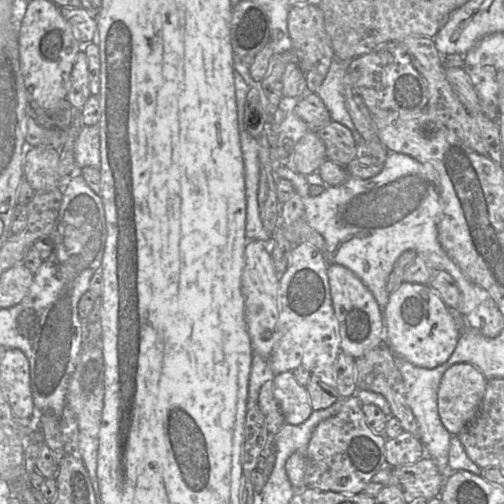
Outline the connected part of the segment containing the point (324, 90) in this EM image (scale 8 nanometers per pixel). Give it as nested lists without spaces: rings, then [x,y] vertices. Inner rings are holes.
[[[334,58],[316,94],[328,109],[331,119],[346,126],[352,132],[356,145],[359,145],[364,143],[364,139],[350,117],[343,95],[343,78],[346,73],[347,64]]]

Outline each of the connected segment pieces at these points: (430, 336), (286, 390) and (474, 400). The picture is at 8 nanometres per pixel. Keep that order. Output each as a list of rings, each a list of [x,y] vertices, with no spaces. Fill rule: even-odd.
[[[405,281],[389,295],[384,324],[384,337],[392,352],[417,367],[427,369],[436,368],[450,358],[461,334],[450,309],[429,285]]]
[[[293,372],[277,374],[273,380],[273,394],[284,416],[284,421],[299,425],[312,414],[312,407],[306,387],[300,385]]]
[[[457,363],[442,376],[438,389],[438,413],[448,432],[460,434],[477,416],[487,379],[469,363]]]

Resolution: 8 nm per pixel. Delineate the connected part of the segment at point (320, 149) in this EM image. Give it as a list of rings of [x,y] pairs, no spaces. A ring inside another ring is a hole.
[[[309,131],[294,146],[292,162],[295,171],[301,175],[318,172],[326,159],[325,144],[314,131]]]

